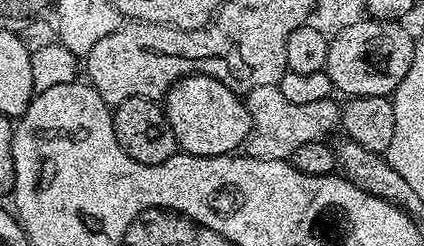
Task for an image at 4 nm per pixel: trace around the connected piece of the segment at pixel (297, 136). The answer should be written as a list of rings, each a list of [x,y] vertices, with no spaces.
[[[277,84],[255,87],[243,97],[251,127],[243,146],[244,156],[264,161],[289,161],[303,143],[328,138],[328,133],[341,124],[341,105],[333,99],[319,99],[319,103],[291,103],[279,91]]]

